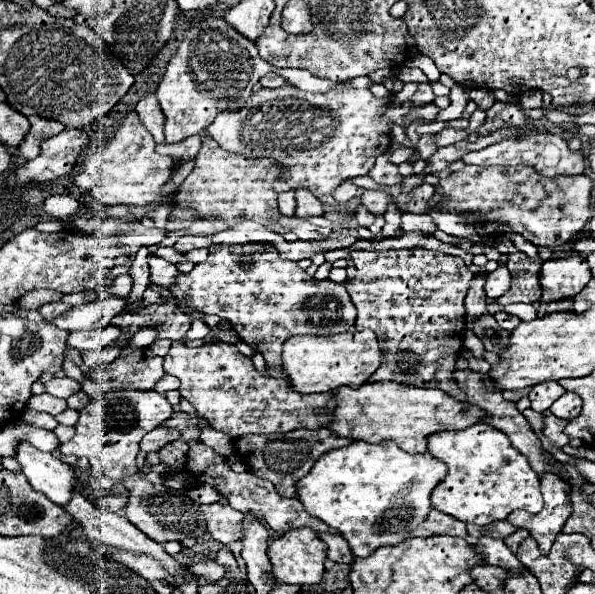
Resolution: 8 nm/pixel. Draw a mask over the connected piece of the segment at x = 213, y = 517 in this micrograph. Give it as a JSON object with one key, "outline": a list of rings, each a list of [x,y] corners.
{"outline":[[[221,503],[201,505],[201,511],[207,517],[209,533],[215,541],[229,545],[243,537],[243,531],[241,531],[241,521],[245,521],[243,513],[235,511],[229,505],[221,505]]]}

